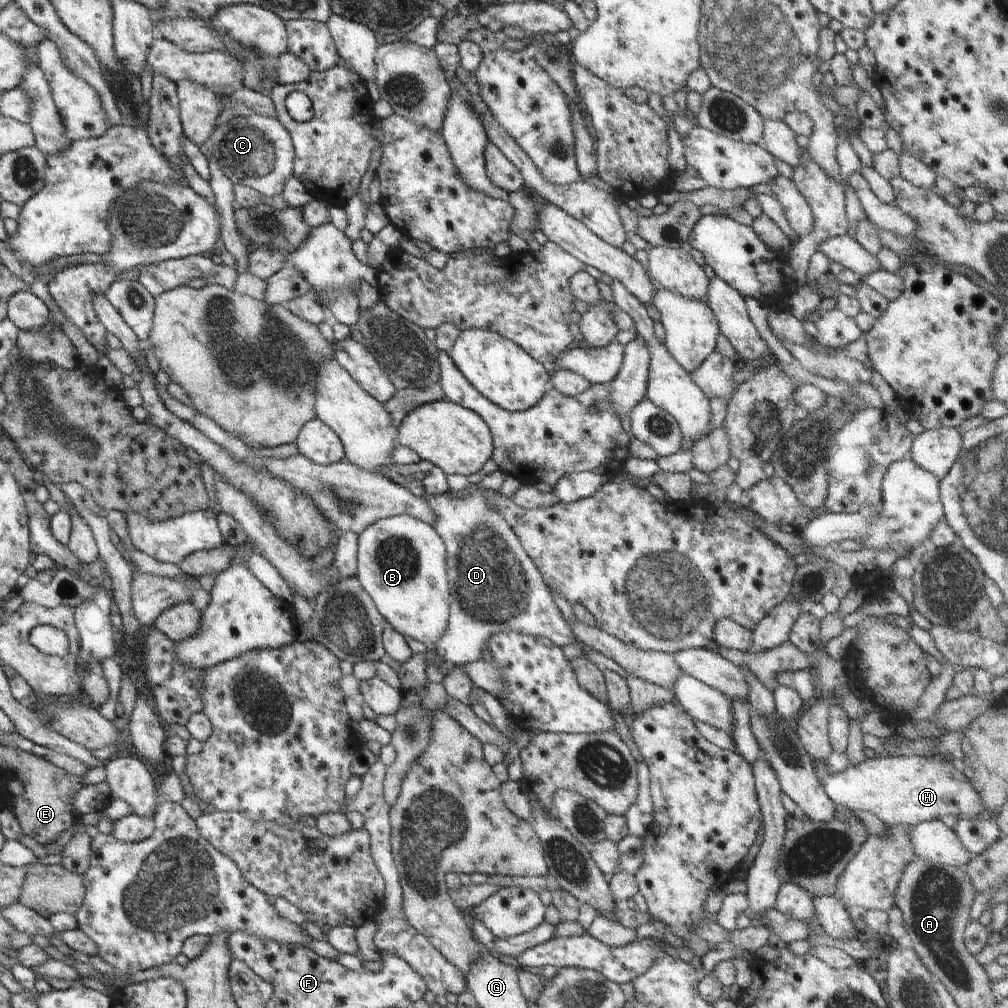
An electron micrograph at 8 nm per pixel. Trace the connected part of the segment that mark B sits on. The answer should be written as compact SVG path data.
M396 515L367 526L357 537L356 578L374 601L378 612L389 626L402 636L422 642L428 649L446 632L449 619L449 582L447 579L447 550L442 537L431 524L408 515Z

